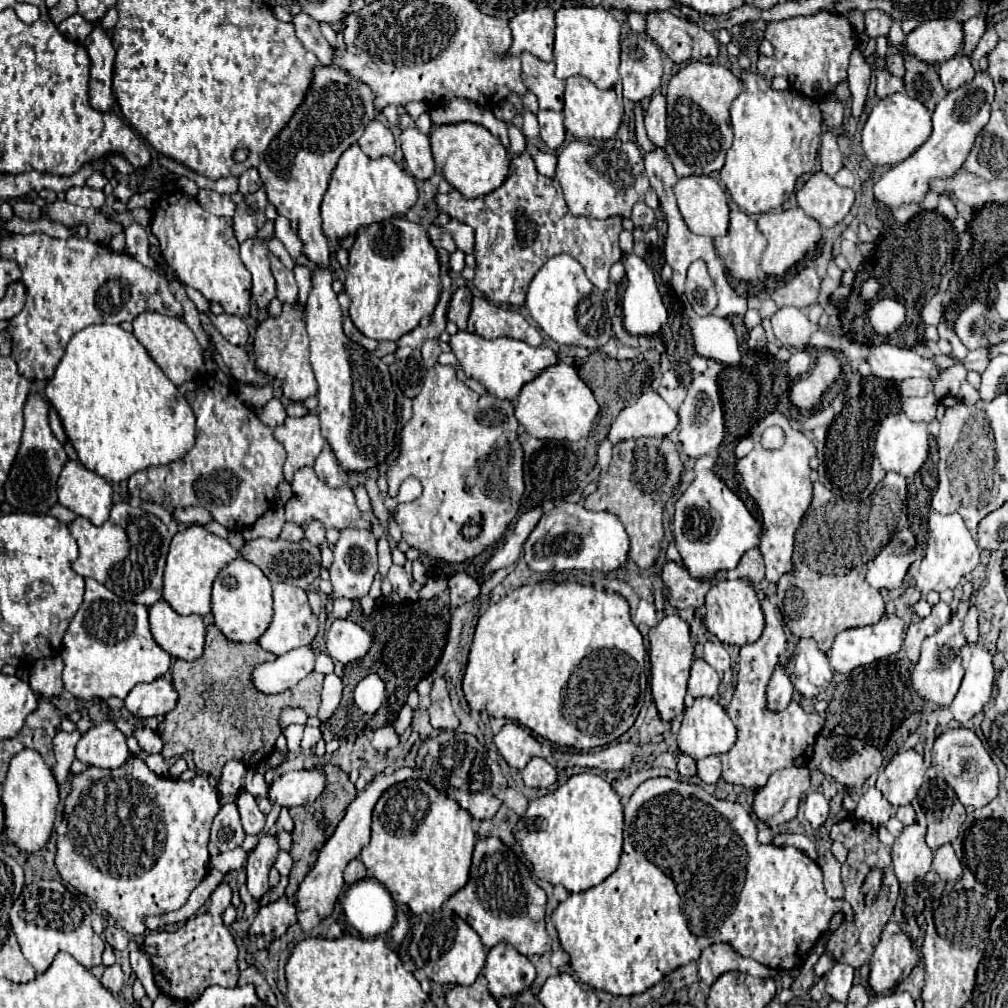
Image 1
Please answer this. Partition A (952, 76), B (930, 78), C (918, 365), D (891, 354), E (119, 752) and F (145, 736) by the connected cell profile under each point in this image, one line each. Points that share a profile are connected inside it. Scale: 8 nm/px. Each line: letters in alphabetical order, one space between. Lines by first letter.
A
B
C D
E
F

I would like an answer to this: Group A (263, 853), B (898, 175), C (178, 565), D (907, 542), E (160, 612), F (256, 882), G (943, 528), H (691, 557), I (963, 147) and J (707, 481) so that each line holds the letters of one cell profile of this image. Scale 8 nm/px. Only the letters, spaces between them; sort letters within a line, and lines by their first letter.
A F
B I
C
D
E
G
H J

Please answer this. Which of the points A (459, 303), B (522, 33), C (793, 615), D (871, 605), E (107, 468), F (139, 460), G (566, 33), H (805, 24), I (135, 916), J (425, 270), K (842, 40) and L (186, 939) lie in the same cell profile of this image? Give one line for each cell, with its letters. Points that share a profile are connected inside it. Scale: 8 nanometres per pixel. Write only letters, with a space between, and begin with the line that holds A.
A
B
C D
E F
G
H K
I
J
L

